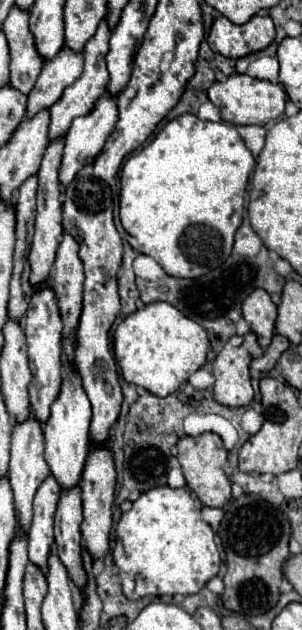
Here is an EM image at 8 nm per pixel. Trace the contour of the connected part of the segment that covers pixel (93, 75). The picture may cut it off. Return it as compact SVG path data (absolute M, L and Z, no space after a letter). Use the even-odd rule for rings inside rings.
M103 19L103 21L99 23L99 27L97 27L97 33L87 41L87 45L85 45L85 49L83 49L85 67L83 67L81 77L79 77L73 85L69 85L69 87L63 91L61 99L59 99L55 105L51 105L51 125L49 125L49 139L51 139L51 141L57 139L57 137L61 137L61 135L65 135L65 133L69 131L69 127L71 127L71 121L73 121L75 117L87 115L87 113L93 109L95 101L107 91L109 71L107 71L105 55L107 55L107 51L109 51L109 37L111 37L111 29L109 29L107 19Z

